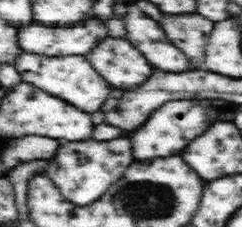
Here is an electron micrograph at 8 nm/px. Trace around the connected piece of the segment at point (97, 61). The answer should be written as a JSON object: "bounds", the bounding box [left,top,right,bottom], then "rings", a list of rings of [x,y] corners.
{"bounds":[88,37,152,91],"rings":[[[110,37],[102,45],[98,45],[88,59],[92,61],[94,69],[116,89],[128,91],[142,81],[146,83],[152,75],[152,65],[146,57],[126,39]]]}

